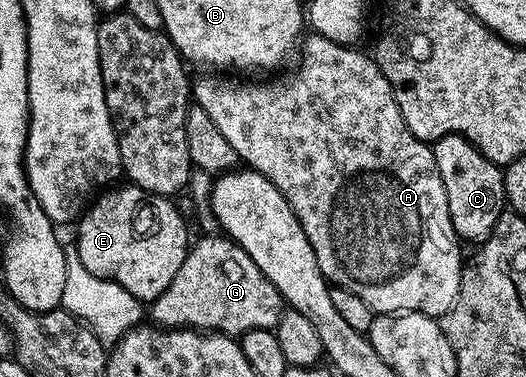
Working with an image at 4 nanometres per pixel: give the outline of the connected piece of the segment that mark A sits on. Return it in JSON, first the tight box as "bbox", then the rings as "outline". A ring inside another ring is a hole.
{"bbox":[192,33,464,317],"outline":[[[321,33],[312,34],[314,35],[308,36],[309,34],[307,34],[305,38],[301,40],[300,52],[302,51],[302,60],[299,61],[298,68],[296,68],[291,75],[286,75],[283,79],[274,79],[271,83],[225,83],[222,79],[202,79],[198,83],[197,80],[192,87],[193,98],[196,100],[197,106],[202,107],[204,113],[208,113],[208,117],[212,117],[212,121],[216,121],[216,129],[220,129],[220,133],[224,133],[224,137],[228,137],[228,145],[232,145],[232,149],[238,155],[239,160],[249,168],[261,172],[262,175],[272,180],[276,187],[280,189],[280,193],[290,202],[290,208],[296,213],[296,217],[300,221],[300,225],[304,229],[304,233],[308,237],[312,249],[316,253],[316,261],[320,265],[324,277],[333,284],[333,286],[343,287],[352,293],[356,293],[356,297],[363,299],[363,301],[379,315],[397,315],[403,311],[415,311],[416,313],[441,317],[445,315],[447,309],[458,300],[458,290],[460,289],[462,268],[464,266],[464,255],[462,259],[463,244],[460,242],[458,234],[454,231],[452,217],[448,213],[448,197],[444,193],[444,181],[440,181],[440,173],[436,169],[436,157],[434,156],[431,144],[423,143],[422,140],[415,137],[408,129],[408,125],[400,113],[400,105],[396,101],[394,91],[390,88],[390,82],[384,77],[384,73],[378,68],[377,62],[375,62],[371,56],[369,59],[364,52],[357,51],[359,49],[357,46],[340,43],[338,40],[330,38],[328,35]]]}

